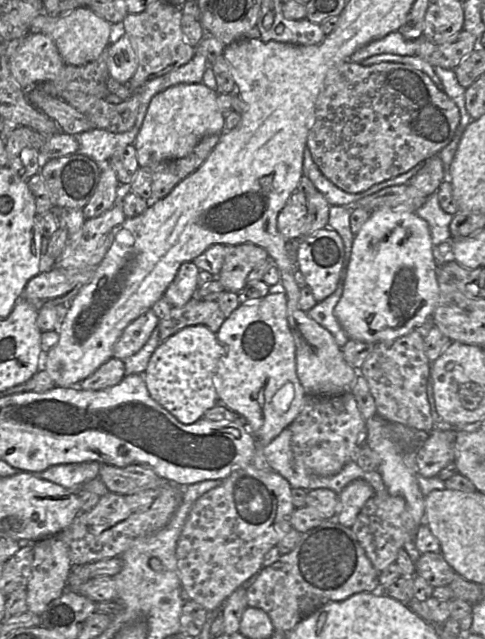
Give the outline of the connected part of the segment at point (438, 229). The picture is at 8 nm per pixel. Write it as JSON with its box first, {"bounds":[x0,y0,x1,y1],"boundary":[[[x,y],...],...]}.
{"bounds":[415,190,453,246],"boundary":[[[437,190],[427,197],[425,203],[415,213],[427,222],[433,246],[440,246],[451,239],[449,225],[453,215],[444,212],[440,207]]]}

